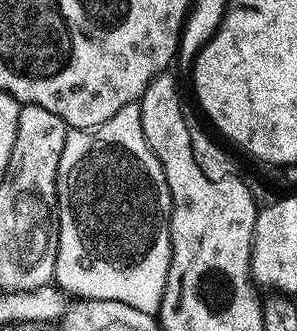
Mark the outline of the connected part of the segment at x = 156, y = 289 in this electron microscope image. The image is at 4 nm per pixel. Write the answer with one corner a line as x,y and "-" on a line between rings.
137,103
123,105
123,109
119,109
119,113
115,113
115,117
111,117
103,125
94,127
91,131
70,130
67,141
63,145
63,157
59,157
59,169
57,170
57,206
55,208
57,221
57,274
55,283
61,291
68,293
70,296
72,296
71,294
79,295
75,297
80,297
85,301
94,299
119,301
123,305
131,305
148,315
160,312
163,293
167,285
167,273
173,260
173,246
171,245
171,237
167,237
167,239
145,239
145,235
141,235
141,233
145,233
145,229
141,227
141,223
145,221
143,219
143,215
145,215
143,213
143,203
145,203
145,193
143,191
155,191
155,193
163,191
163,193
167,193
169,186
167,185
164,167
155,157
155,153
150,150
149,142
145,140
143,125
141,124
141,109

